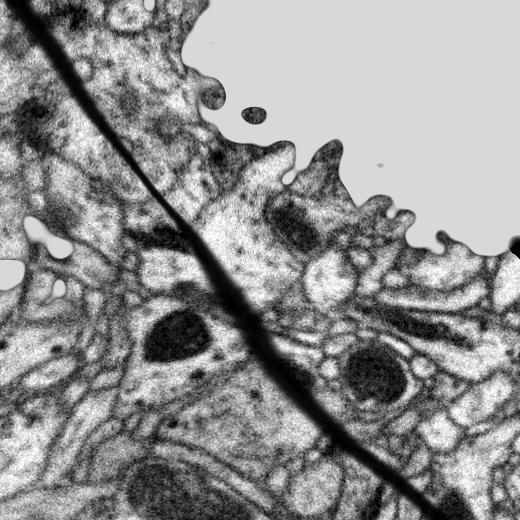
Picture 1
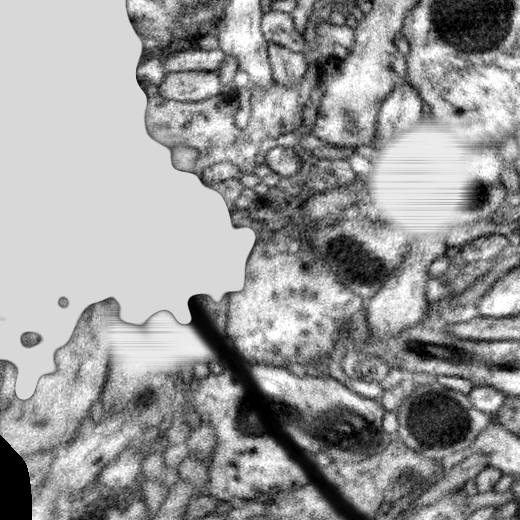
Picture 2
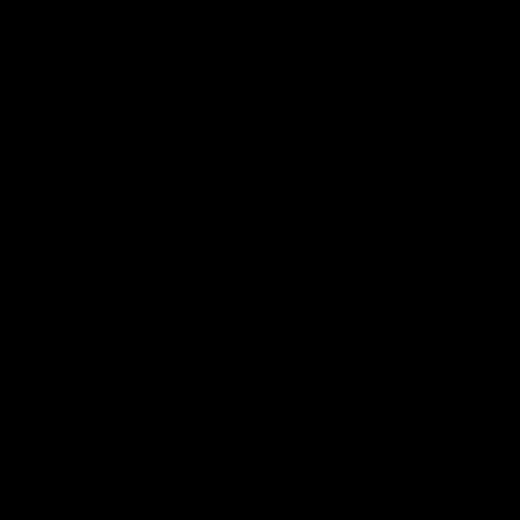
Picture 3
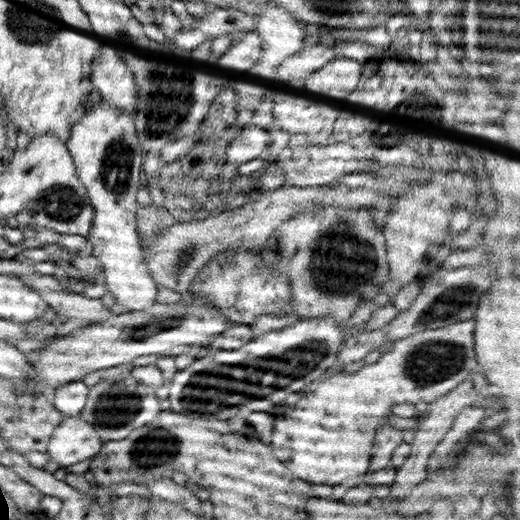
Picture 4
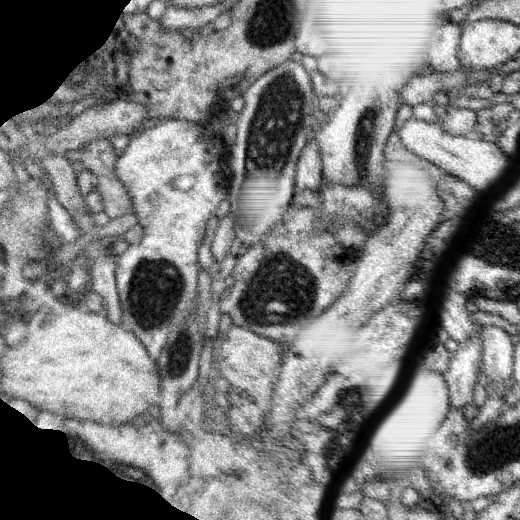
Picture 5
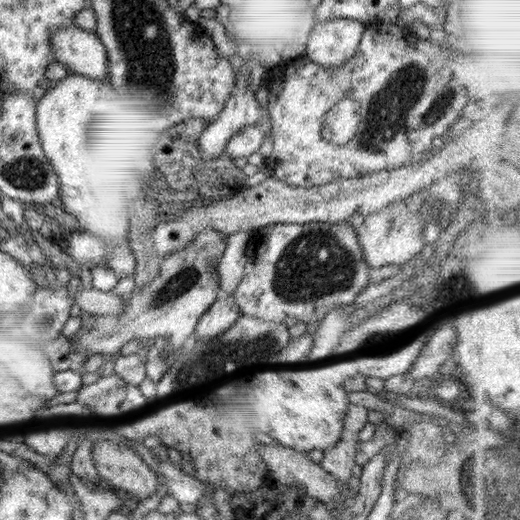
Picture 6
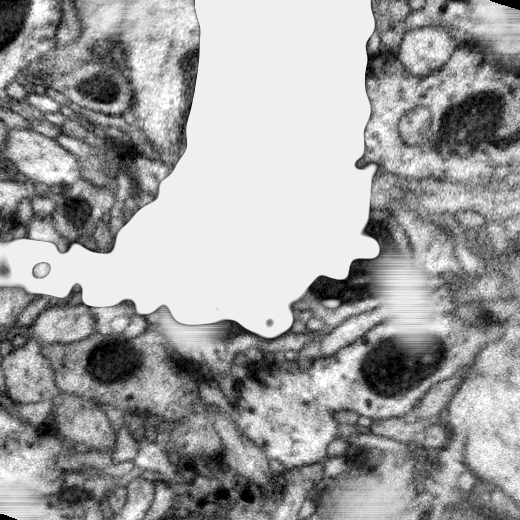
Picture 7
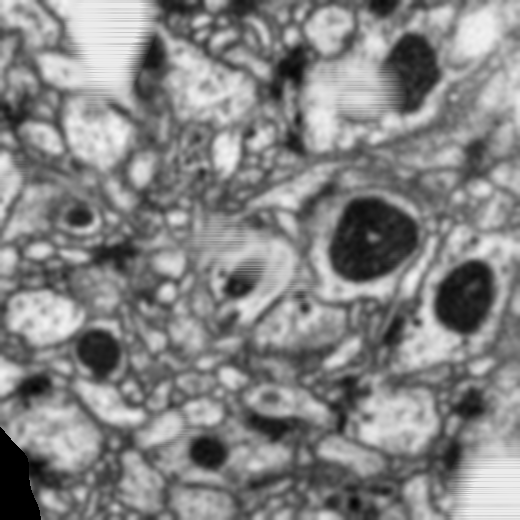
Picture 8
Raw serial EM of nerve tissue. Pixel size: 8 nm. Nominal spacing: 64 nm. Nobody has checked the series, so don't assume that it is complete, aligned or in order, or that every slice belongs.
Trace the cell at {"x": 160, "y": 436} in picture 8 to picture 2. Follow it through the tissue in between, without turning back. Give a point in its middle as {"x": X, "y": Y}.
{"x": 504, "y": 451}

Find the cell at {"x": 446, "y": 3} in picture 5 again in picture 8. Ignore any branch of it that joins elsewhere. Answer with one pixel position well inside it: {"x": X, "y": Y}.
{"x": 104, "y": 401}

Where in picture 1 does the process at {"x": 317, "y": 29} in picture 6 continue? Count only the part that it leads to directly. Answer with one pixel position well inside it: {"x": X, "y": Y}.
{"x": 130, "y": 13}

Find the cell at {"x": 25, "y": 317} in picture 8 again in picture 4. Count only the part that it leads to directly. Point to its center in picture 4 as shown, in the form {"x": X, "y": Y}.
{"x": 14, "y": 302}

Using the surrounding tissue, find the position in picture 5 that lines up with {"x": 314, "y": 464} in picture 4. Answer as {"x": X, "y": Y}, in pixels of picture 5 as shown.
{"x": 159, "y": 144}

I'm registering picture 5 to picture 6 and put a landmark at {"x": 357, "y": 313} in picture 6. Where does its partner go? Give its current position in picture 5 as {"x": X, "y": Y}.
{"x": 210, "y": 297}

